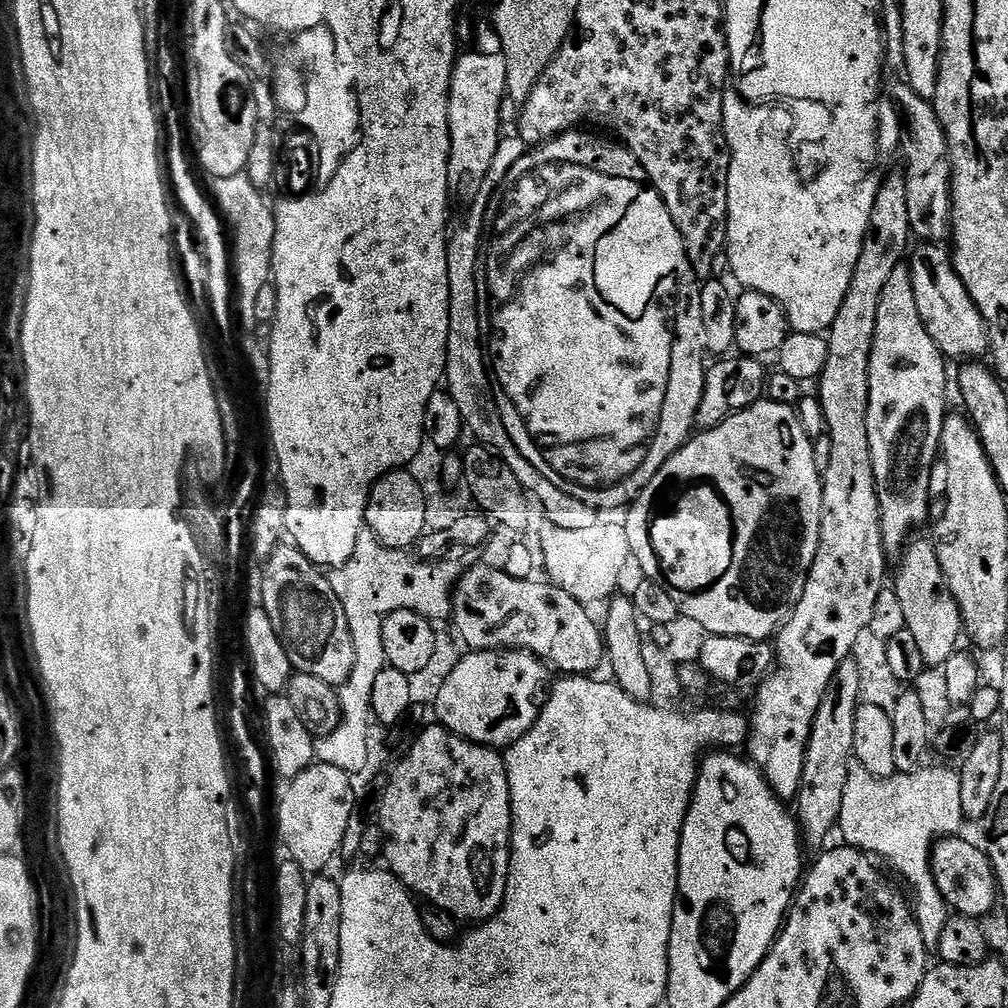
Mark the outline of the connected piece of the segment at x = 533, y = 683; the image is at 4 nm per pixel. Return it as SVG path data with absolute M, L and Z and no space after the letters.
M520 649L472 650L459 659L448 680L444 682L432 708L436 711L439 725L456 736L484 747L498 750L508 748L516 740L520 740L540 716L548 690L548 685L546 686L548 675L550 672L547 665L537 659L532 652Z

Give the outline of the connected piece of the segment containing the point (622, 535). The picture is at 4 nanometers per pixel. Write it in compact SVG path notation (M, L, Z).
M597 522L586 530L562 530L551 526L545 529L540 536L538 552L540 556L544 555L547 579L557 588L566 590L566 594L577 600L593 618L603 617L606 605L617 595L620 575L624 567L630 564L632 555L623 523Z

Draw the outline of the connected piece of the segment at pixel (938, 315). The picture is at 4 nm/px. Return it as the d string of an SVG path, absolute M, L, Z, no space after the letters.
M928 242L920 246L916 253L911 253L912 289L914 302L918 302L918 314L941 356L949 361L960 360L959 362L980 358L976 357L980 355L983 357L988 351L984 319L974 306L962 278L958 278L949 253L940 248L943 247Z

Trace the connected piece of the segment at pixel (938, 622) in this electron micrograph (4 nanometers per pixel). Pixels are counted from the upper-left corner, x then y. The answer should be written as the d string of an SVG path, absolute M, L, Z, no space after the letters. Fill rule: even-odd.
M927 539L915 540L903 549L899 557L901 560L900 569L896 572L896 600L900 603L901 614L904 615L903 627L914 634L914 642L918 642L918 650L925 665L944 665L958 652L956 643L962 637L960 607L942 574L936 545Z

